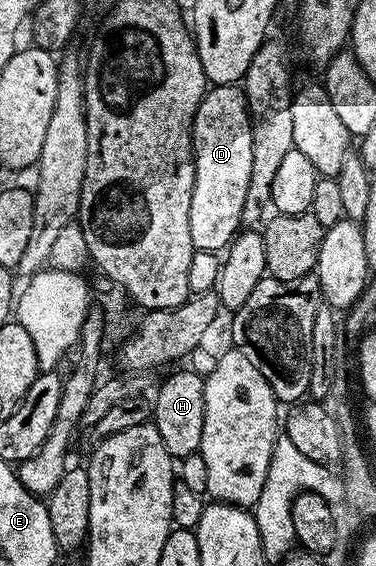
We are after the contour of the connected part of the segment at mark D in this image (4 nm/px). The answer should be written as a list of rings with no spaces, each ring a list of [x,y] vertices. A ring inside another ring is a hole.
[[[217,84],[208,87],[203,95],[201,106],[197,106],[195,121],[191,127],[191,144],[195,147],[195,181],[193,182],[193,198],[189,206],[189,238],[193,238],[193,246],[196,252],[207,251],[216,254],[222,253],[230,245],[240,231],[243,219],[241,210],[245,210],[245,194],[249,190],[249,173],[253,171],[253,134],[251,133],[251,119],[247,113],[247,99],[239,84]]]

